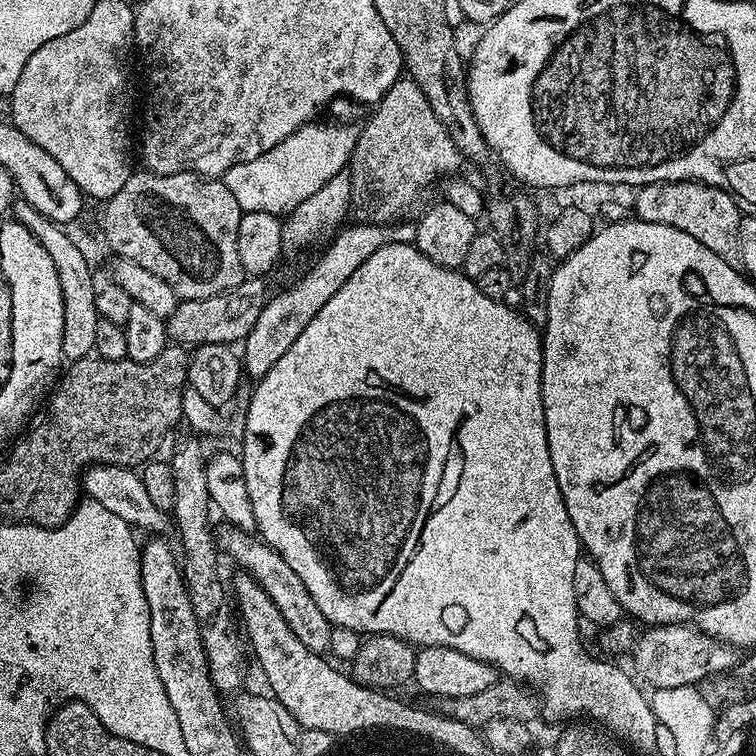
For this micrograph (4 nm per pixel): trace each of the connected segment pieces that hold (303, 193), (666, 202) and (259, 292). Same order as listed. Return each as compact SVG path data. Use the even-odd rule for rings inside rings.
M320 123L302 125L297 132L290 134L290 138L278 142L274 150L266 150L266 154L223 173L225 185L235 193L245 213L291 213L306 198L349 167L348 159L351 161L356 151L357 130L348 124Z
M698 180L641 184L635 192L635 215L639 219L651 224L665 224L678 230L686 230L686 234L698 238L708 248L721 254L737 251L742 229L741 205L731 192L716 188L712 184L702 184Z
M248 278L244 283L220 295L201 300L183 299L167 317L167 335L185 346L202 344L231 344L243 341L266 303L264 284L260 278Z

